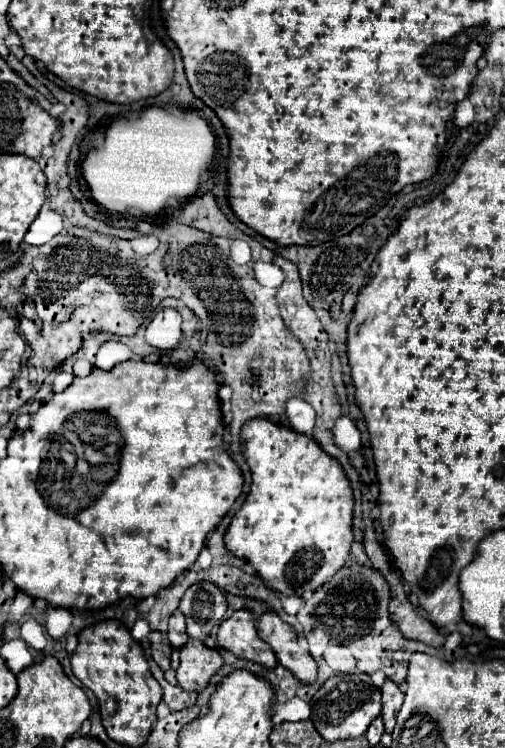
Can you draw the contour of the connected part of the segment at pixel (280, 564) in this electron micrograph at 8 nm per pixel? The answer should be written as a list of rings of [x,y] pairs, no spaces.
[[[254,418],[246,422],[242,428],[242,440],[246,444],[244,456],[252,470],[252,486],[242,508],[234,514],[228,526],[228,534],[224,536],[226,548],[252,562],[260,578],[272,590],[286,596],[314,592],[350,560],[354,542],[354,494],[344,466],[330,454],[324,454],[324,450],[316,446],[314,438],[288,426],[274,424],[268,418]]]

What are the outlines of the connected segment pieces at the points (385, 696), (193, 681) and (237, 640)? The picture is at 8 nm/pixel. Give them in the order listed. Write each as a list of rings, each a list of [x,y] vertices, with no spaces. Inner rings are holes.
[[[386,678],[384,686],[382,686],[382,718],[384,718],[384,728],[386,732],[392,732],[396,726],[396,716],[400,712],[404,694],[400,692],[398,684],[392,682],[390,678]]]
[[[188,638],[180,650],[180,666],[176,670],[178,684],[188,692],[200,692],[222,664],[224,662],[218,650],[204,646],[204,642]]]
[[[248,608],[236,610],[220,624],[218,644],[224,650],[234,652],[238,658],[250,658],[268,668],[274,668],[276,664],[272,648],[258,636],[254,614]]]

